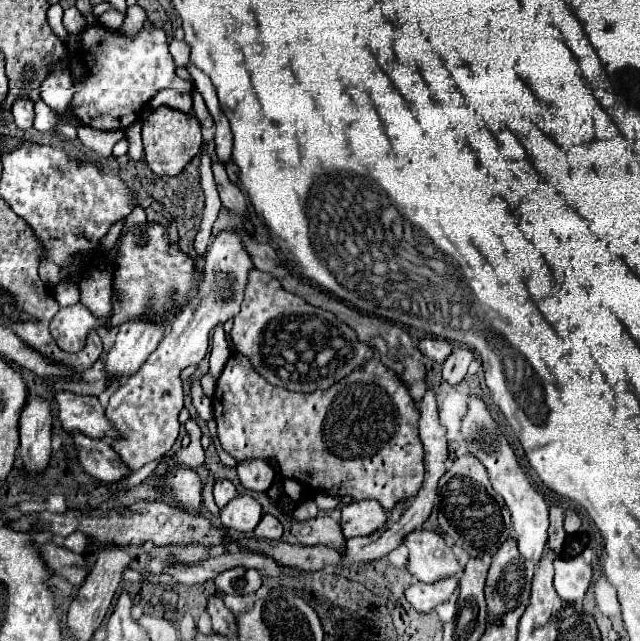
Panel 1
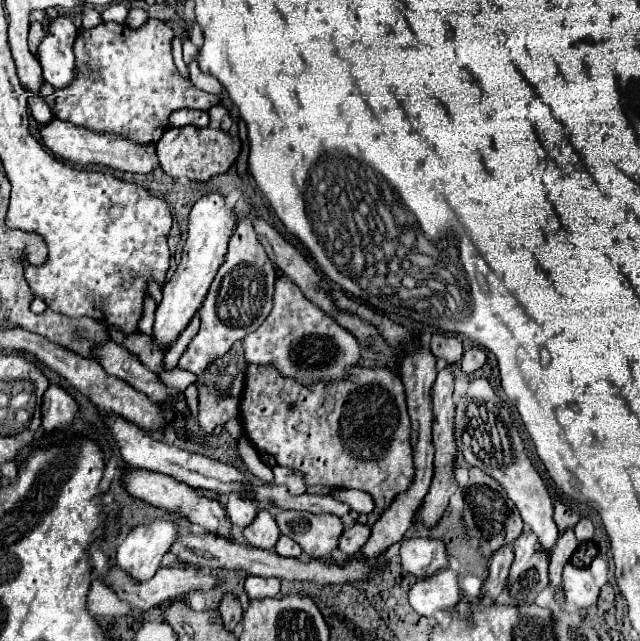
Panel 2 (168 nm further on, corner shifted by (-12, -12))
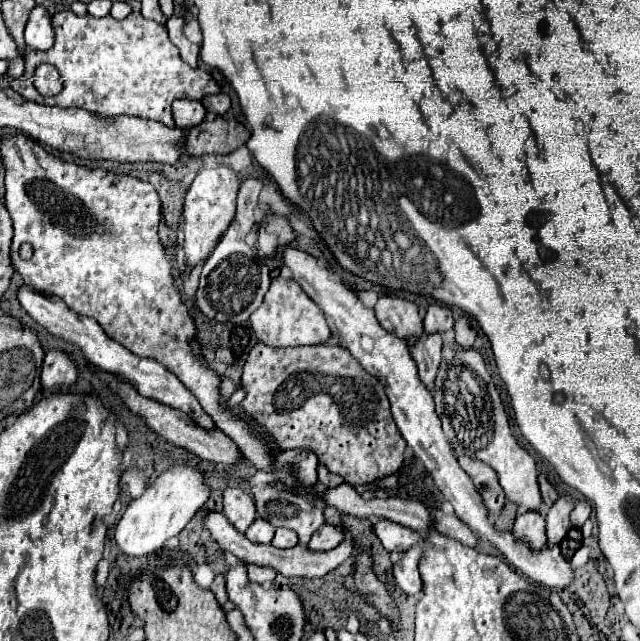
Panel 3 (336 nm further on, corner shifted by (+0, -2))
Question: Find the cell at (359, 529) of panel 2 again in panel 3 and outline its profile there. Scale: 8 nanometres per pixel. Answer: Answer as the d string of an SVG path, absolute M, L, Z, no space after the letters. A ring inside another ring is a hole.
M324 524L324 526L320 526L320 528L312 534L312 540L308 542L308 548L314 550L314 552L326 552L326 550L336 548L342 540L344 540L342 528Z

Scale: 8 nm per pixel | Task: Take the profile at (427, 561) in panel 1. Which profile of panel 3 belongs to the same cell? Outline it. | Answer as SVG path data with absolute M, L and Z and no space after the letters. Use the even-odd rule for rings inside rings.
M384 518L374 522L374 532L388 552L404 552L410 550L414 544L422 542L422 536L412 528L406 528L402 524Z

